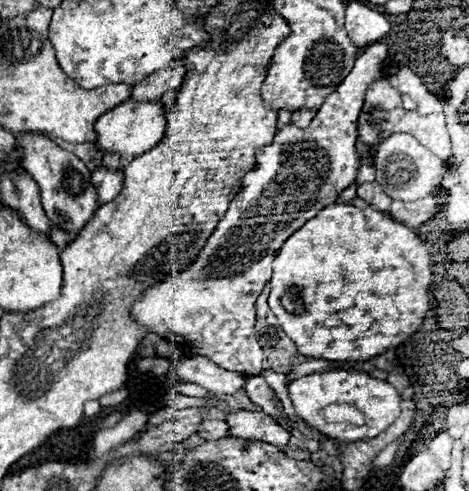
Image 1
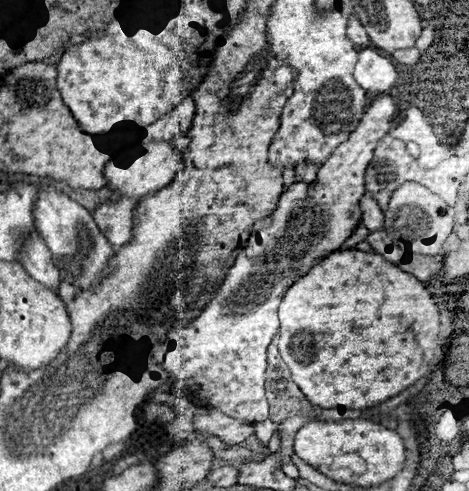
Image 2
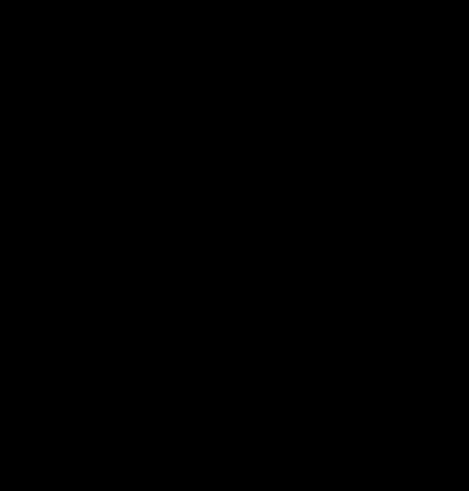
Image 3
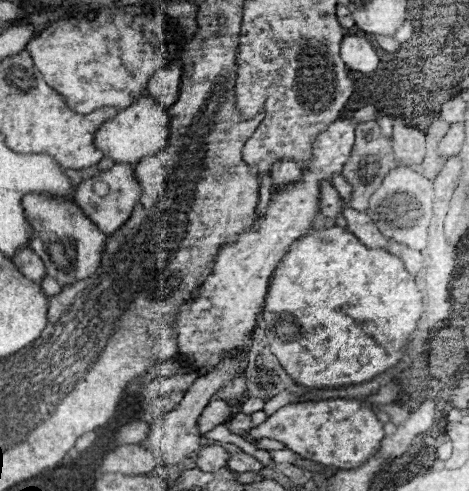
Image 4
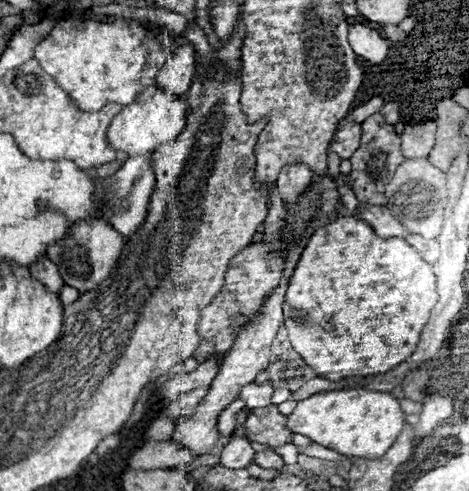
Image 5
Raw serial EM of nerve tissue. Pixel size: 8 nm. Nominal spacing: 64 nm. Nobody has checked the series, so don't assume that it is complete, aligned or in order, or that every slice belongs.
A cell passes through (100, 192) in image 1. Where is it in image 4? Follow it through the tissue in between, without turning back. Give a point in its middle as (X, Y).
(109, 212)

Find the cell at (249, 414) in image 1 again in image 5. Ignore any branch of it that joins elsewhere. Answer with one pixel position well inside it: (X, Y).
(270, 460)

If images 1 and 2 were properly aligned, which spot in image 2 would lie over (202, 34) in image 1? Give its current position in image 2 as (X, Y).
(210, 82)

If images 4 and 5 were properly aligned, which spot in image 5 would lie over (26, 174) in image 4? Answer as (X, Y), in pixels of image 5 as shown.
(38, 177)

